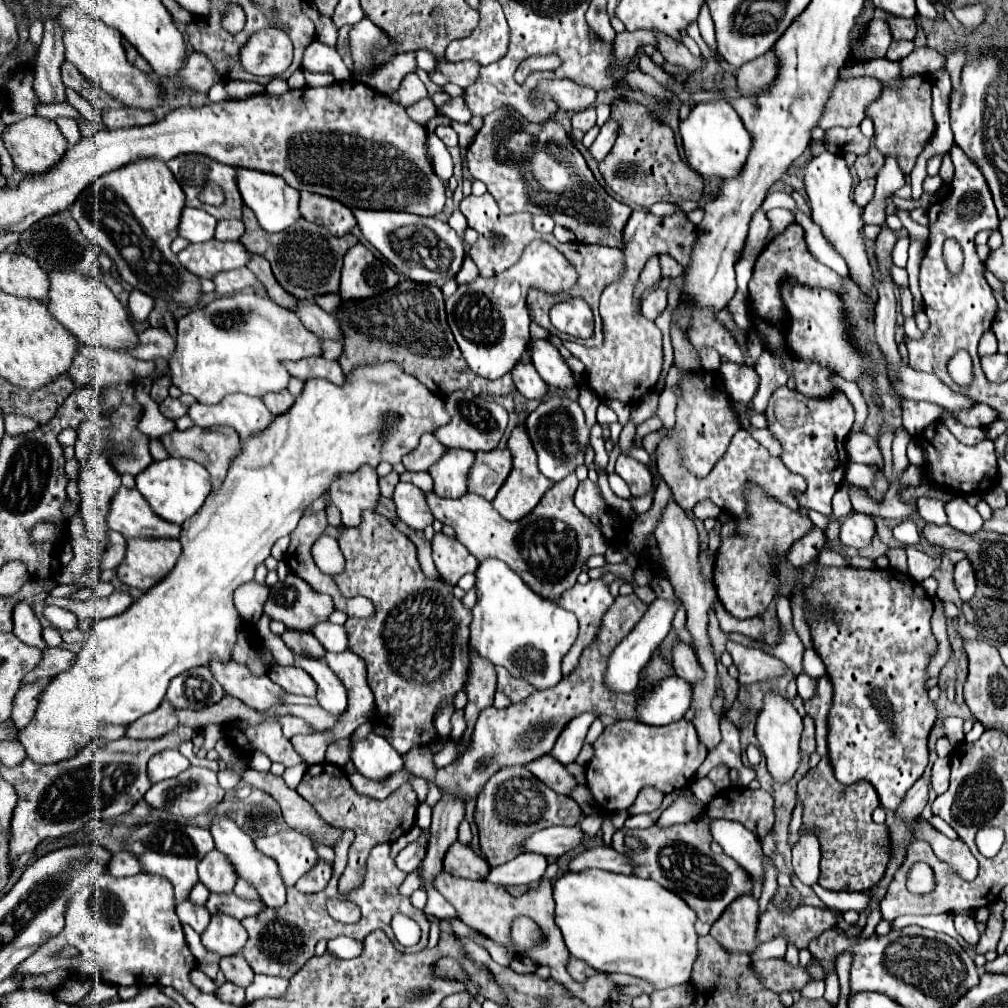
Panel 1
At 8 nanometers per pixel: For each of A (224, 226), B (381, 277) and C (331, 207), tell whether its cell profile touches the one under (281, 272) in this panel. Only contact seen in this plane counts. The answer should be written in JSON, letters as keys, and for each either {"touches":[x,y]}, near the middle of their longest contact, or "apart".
{"A":{"touches":[244,229]},"B":{"touches":[342,265]},"C":{"touches":[324,227]}}

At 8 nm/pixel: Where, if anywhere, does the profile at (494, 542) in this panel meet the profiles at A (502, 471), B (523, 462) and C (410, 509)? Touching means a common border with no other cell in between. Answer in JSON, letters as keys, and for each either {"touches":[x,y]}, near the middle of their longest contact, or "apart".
{"A":{"touches":[479,495]},"B":{"touches":[522,517]},"C":{"touches":[429,506]}}

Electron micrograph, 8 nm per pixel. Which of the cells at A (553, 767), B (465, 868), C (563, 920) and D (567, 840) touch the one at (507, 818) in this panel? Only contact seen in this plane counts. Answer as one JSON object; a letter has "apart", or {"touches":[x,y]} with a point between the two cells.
{"A":{"touches":[546,783]},"B":{"touches":[487,862]},"C":"apart","D":{"touches":[547,827]}}

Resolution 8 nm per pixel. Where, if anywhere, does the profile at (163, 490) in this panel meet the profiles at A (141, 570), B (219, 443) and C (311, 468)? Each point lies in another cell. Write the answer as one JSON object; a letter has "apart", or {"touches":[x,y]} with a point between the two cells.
{"A":"apart","B":{"touches":[197,463]},"C":{"touches":[198,509]}}

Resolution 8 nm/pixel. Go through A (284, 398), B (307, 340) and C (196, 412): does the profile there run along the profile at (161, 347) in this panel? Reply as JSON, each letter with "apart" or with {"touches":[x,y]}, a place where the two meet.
{"A":"apart","B":{"touches":[172,351]},"C":"apart"}

